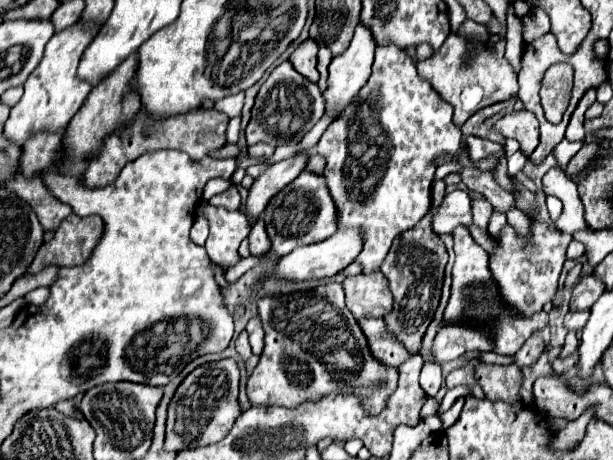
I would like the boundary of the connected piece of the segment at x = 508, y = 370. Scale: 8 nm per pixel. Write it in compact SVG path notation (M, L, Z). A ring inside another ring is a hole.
M478 364L475 377L489 400L506 400L510 404L520 400L522 372L518 366Z

